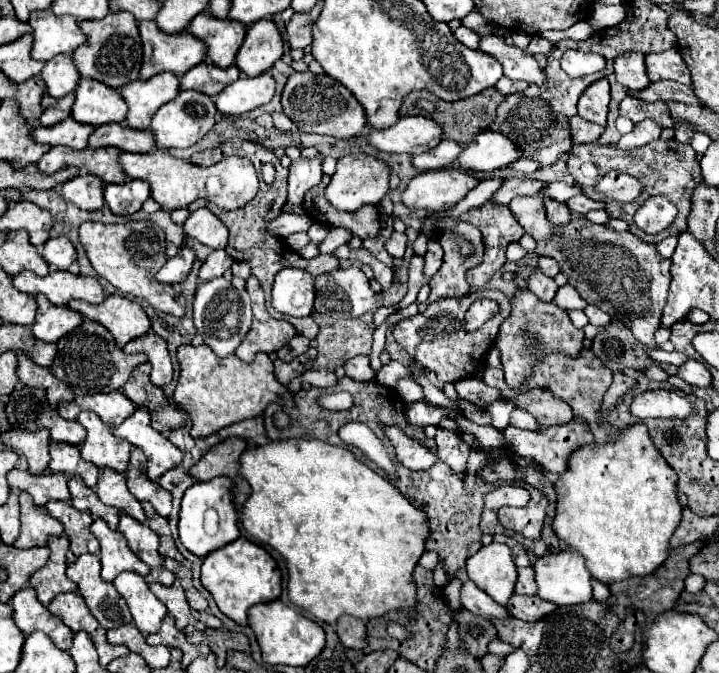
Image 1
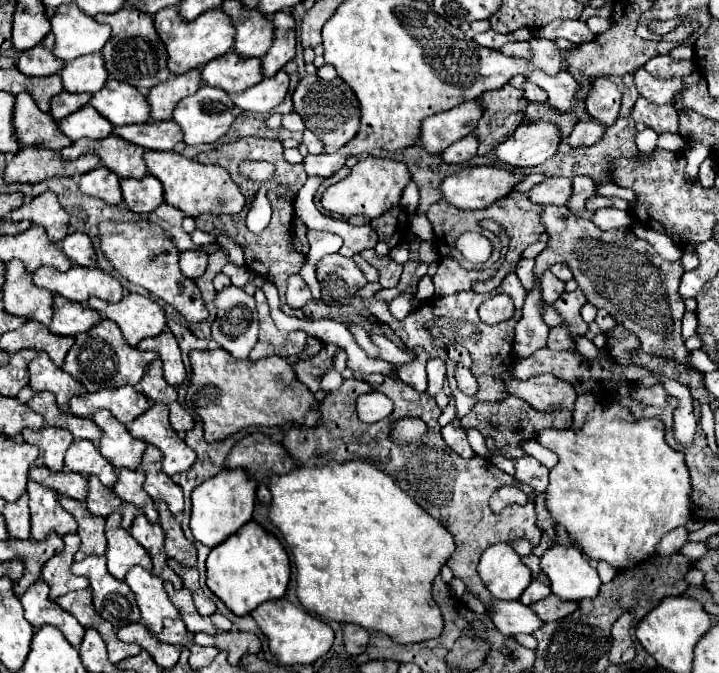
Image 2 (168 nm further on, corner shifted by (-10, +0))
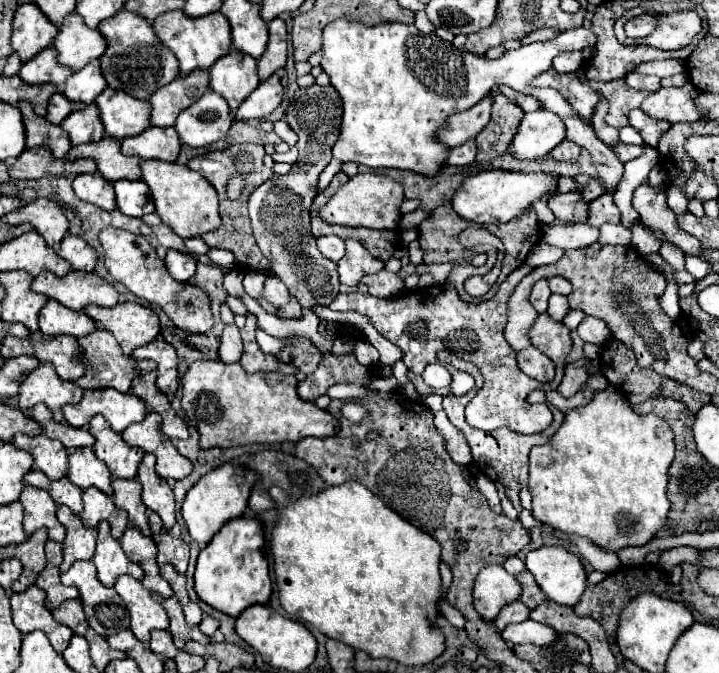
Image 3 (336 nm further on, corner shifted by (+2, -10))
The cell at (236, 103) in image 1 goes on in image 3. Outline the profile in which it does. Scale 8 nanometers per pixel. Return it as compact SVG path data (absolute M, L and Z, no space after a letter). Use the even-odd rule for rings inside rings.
M270 76L238 106L236 120L260 120L276 110L282 100L282 84L278 76Z

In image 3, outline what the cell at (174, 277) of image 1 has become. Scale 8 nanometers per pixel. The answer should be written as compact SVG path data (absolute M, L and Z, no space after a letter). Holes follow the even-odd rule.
M168 250L164 262L166 262L170 276L174 276L174 280L178 280L178 282L190 282L190 278L196 272L196 258L190 254L184 254L184 252Z

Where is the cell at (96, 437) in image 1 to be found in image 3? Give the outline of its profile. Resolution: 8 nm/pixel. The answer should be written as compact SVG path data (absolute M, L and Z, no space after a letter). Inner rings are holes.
M94 416L88 424L88 432L96 438L94 454L102 460L112 478L134 478L138 472L138 464L144 456L140 448L128 446L118 432L110 428L110 424L102 416Z

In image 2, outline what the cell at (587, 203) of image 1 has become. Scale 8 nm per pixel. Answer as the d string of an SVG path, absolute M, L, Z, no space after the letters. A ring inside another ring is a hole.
M592 196L586 202L586 210L596 212L600 208L618 208L618 210L628 210L628 204L620 198L606 198L606 196Z

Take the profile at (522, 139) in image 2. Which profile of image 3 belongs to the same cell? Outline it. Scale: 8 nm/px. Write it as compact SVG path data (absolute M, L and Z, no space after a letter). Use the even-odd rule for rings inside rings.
M536 110L524 114L518 132L510 144L512 158L518 162L536 162L550 154L566 138L562 118L548 112Z

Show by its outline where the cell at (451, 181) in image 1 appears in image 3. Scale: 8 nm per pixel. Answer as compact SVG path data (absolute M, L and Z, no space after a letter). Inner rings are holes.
M486 170L474 176L464 178L464 182L454 192L450 204L460 218L466 218L476 224L496 224L508 222L524 208L530 208L536 198L542 198L556 186L556 176L552 174L524 174L524 172L508 172L508 170Z

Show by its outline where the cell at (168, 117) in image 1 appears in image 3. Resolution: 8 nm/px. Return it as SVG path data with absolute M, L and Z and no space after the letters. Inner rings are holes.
M208 90L200 100L178 114L174 128L182 144L200 148L226 138L232 120L234 116L226 100L220 94Z

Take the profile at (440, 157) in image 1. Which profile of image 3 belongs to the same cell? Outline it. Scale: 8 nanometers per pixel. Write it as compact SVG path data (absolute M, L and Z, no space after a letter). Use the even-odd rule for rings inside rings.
M470 140L462 146L450 148L450 154L446 158L446 166L468 166L474 162L474 158L476 158L476 144L474 144L474 140Z

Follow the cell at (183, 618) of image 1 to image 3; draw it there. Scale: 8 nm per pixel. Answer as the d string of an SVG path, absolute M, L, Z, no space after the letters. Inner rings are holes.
M154 594L154 598L160 602L160 606L166 610L166 614L168 614L168 618L170 618L170 634L172 634L172 638L174 638L176 648L182 650L188 640L196 640L196 642L200 642L200 644L208 644L208 642L210 642L210 638L208 638L206 634L202 634L200 628L188 628L188 626L186 626L186 622L184 622L184 612L182 612L182 608L180 608L180 604L178 604L176 598L168 598L168 600L166 600L166 598L158 596L158 594Z

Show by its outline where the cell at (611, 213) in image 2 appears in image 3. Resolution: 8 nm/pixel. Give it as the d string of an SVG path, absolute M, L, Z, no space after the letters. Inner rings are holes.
M550 224L542 226L542 240L546 244L558 246L562 250L568 248L582 248L588 244L594 244L600 236L600 230L590 224Z

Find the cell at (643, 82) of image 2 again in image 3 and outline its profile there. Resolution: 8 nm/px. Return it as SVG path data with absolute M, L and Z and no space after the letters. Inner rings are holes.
M690 82L680 88L660 88L658 92L644 98L640 110L652 118L668 122L694 122L700 116L700 110L694 106L698 88Z

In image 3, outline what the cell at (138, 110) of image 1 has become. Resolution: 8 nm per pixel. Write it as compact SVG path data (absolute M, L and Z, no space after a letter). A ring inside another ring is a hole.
M194 70L184 78L176 78L150 98L152 126L174 126L176 116L194 104L208 90L208 70Z

